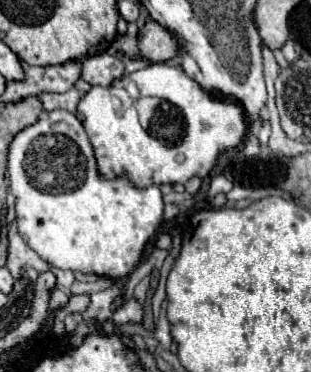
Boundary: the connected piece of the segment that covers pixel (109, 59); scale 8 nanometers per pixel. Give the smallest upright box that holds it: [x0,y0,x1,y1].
[82,53,124,85]

